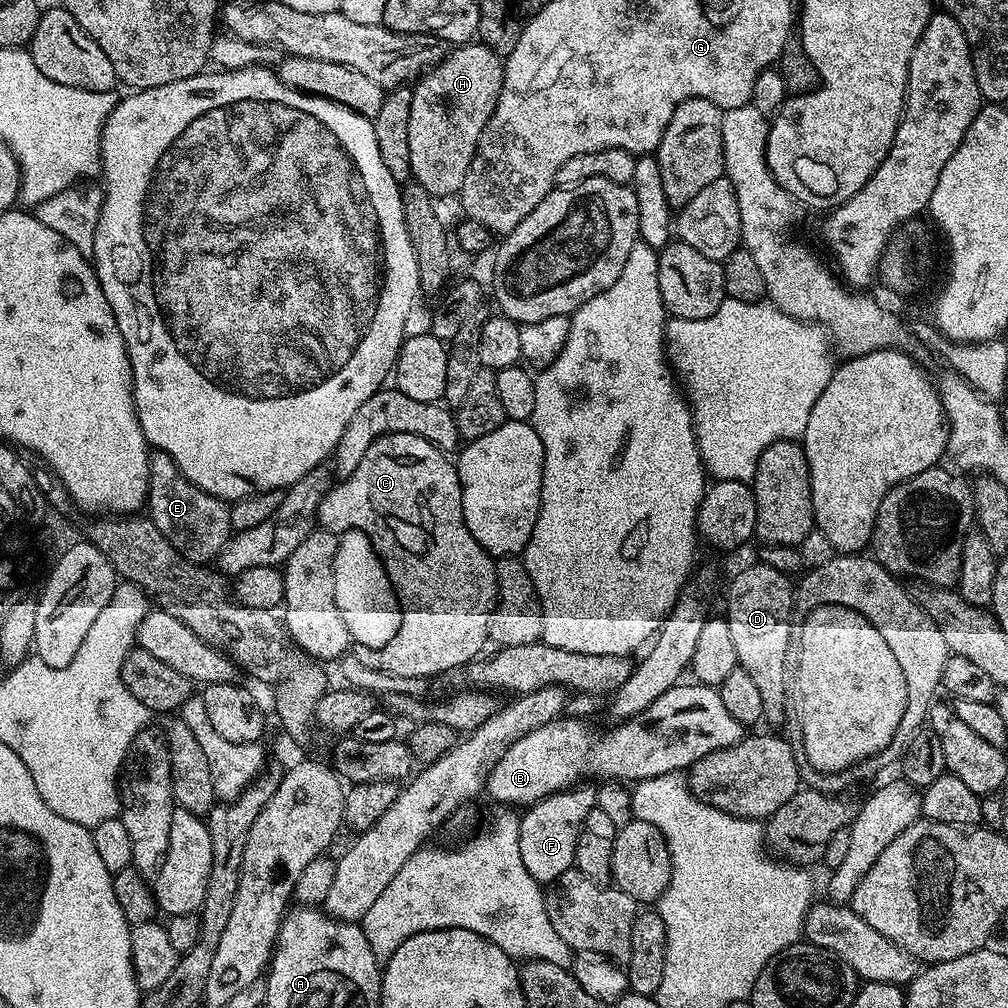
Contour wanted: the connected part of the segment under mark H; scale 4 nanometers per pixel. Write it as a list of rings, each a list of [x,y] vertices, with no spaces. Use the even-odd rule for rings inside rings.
[[[469,42],[453,47],[439,64],[428,69],[419,80],[415,81],[408,123],[411,179],[423,186],[434,198],[455,197],[459,193],[466,178],[466,170],[470,170],[470,162],[474,162],[474,154],[478,150],[478,138],[482,138],[482,130],[486,130],[486,122],[490,122],[490,114],[494,114],[494,106],[502,90],[503,77],[502,57],[484,44]]]

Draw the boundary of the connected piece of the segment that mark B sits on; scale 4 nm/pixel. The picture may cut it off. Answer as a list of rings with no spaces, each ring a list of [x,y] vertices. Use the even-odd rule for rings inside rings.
[[[681,682],[666,690],[662,698],[654,698],[654,702],[650,702],[645,712],[639,712],[629,720],[617,723],[613,732],[592,733],[590,725],[592,724],[583,719],[557,718],[518,738],[504,751],[488,773],[487,795],[492,795],[500,806],[531,806],[556,792],[577,787],[583,781],[580,780],[583,776],[588,782],[639,782],[655,776],[671,776],[691,768],[694,762],[706,758],[706,754],[714,754],[714,750],[734,746],[746,735],[745,725],[727,712],[719,691],[695,682]]]

